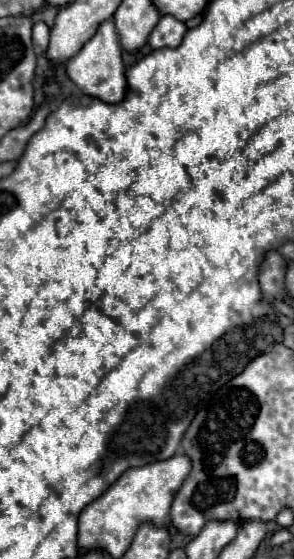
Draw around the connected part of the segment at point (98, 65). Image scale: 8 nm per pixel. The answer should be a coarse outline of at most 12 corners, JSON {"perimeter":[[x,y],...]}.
{"perimeter":[[111,20],[67,62],[83,94],[125,98],[125,66]]}

